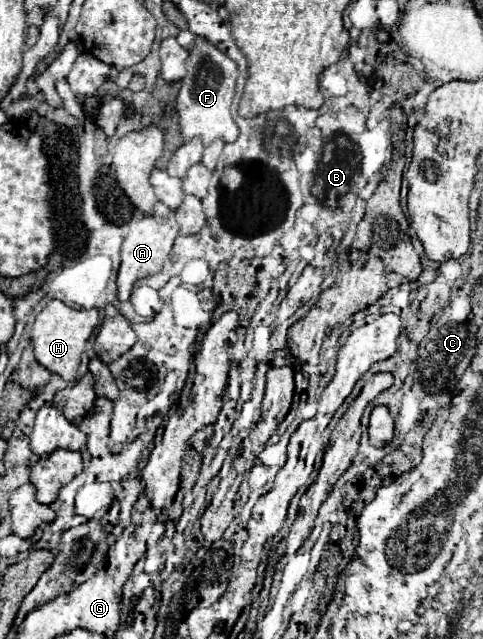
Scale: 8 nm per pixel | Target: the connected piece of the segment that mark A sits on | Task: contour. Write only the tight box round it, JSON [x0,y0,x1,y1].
[116,202,178,302]

